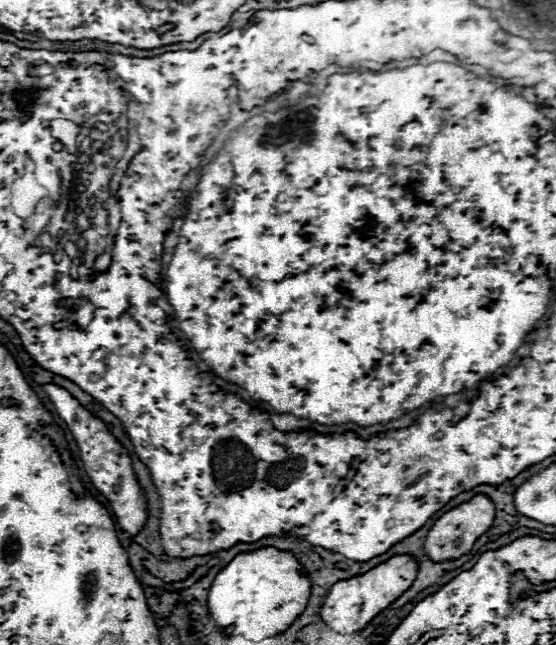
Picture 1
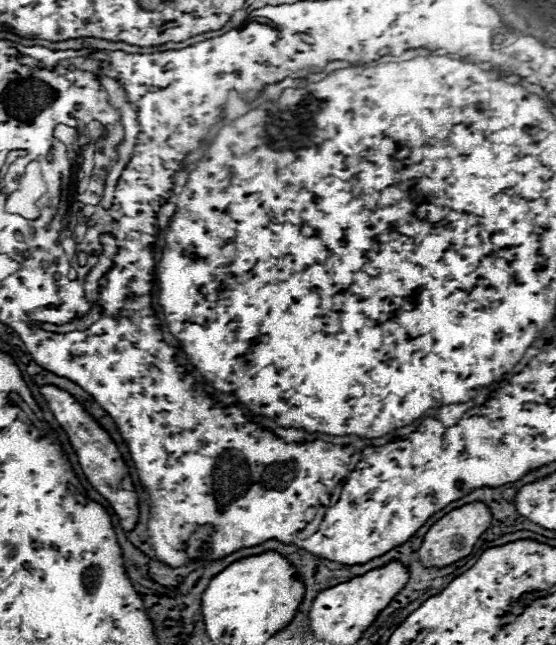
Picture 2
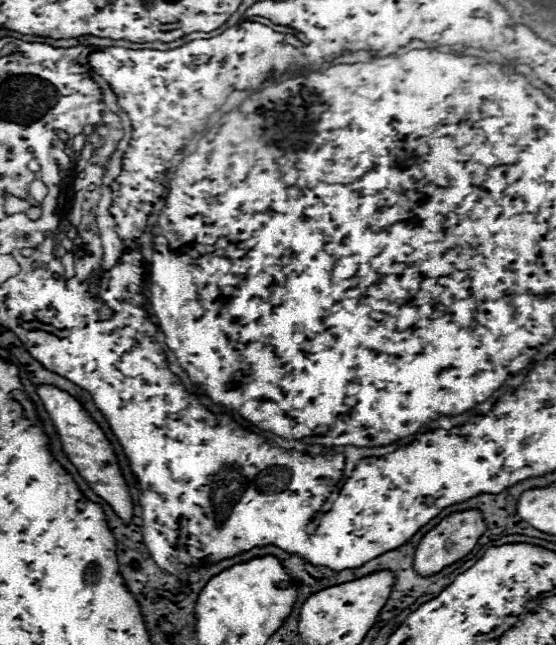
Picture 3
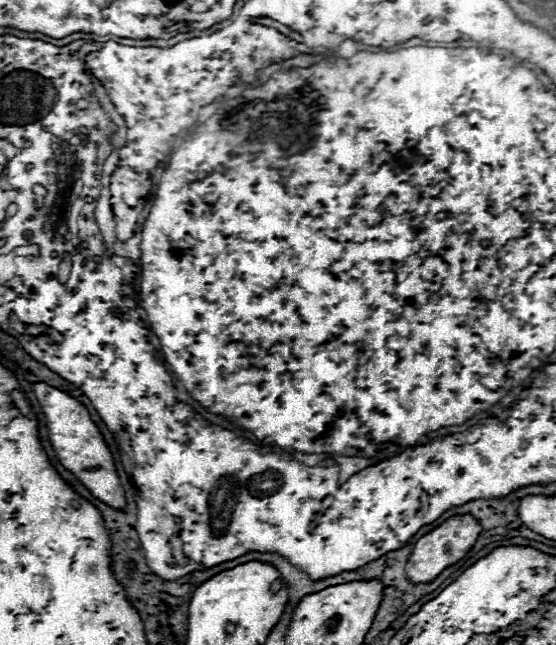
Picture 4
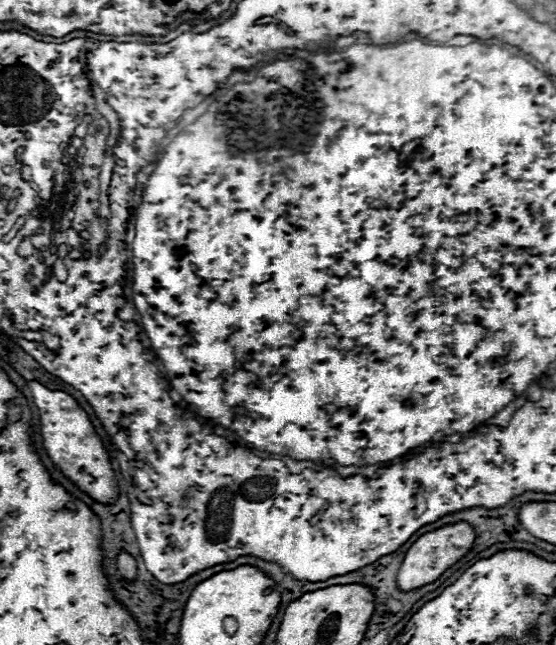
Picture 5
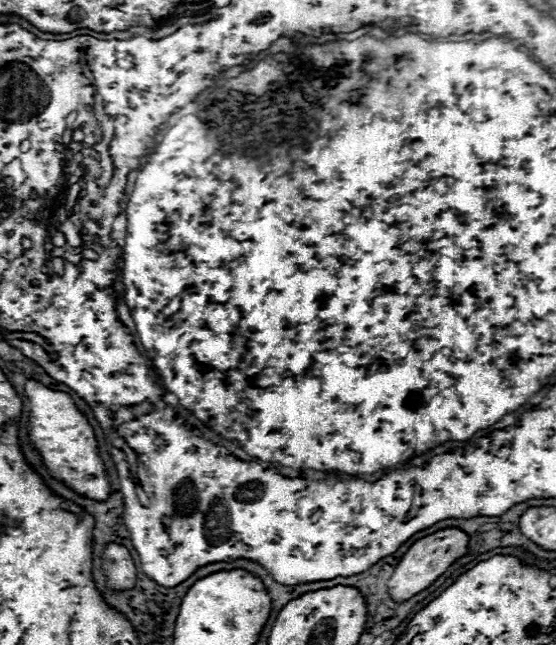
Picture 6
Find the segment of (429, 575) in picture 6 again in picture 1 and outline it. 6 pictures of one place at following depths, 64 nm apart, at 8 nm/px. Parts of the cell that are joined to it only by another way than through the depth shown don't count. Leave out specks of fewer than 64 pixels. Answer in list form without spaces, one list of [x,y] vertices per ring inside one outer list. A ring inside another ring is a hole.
[[[474,496],[470,502],[464,502],[456,508],[452,508],[450,512],[442,514],[436,524],[430,528],[426,540],[424,540],[424,554],[432,560],[432,562],[444,562],[444,560],[456,560],[464,554],[468,554],[474,546],[474,542],[478,540],[478,536],[482,536],[494,522],[494,504],[488,496]]]

